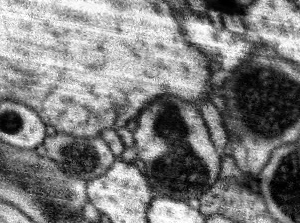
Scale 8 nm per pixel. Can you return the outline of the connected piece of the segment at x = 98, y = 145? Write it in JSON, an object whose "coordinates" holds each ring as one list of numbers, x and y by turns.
{"coordinates":[[56,132,47,136,43,145,47,150,46,156,69,177,78,177,86,183,105,173,117,158,100,136,77,137]]}

